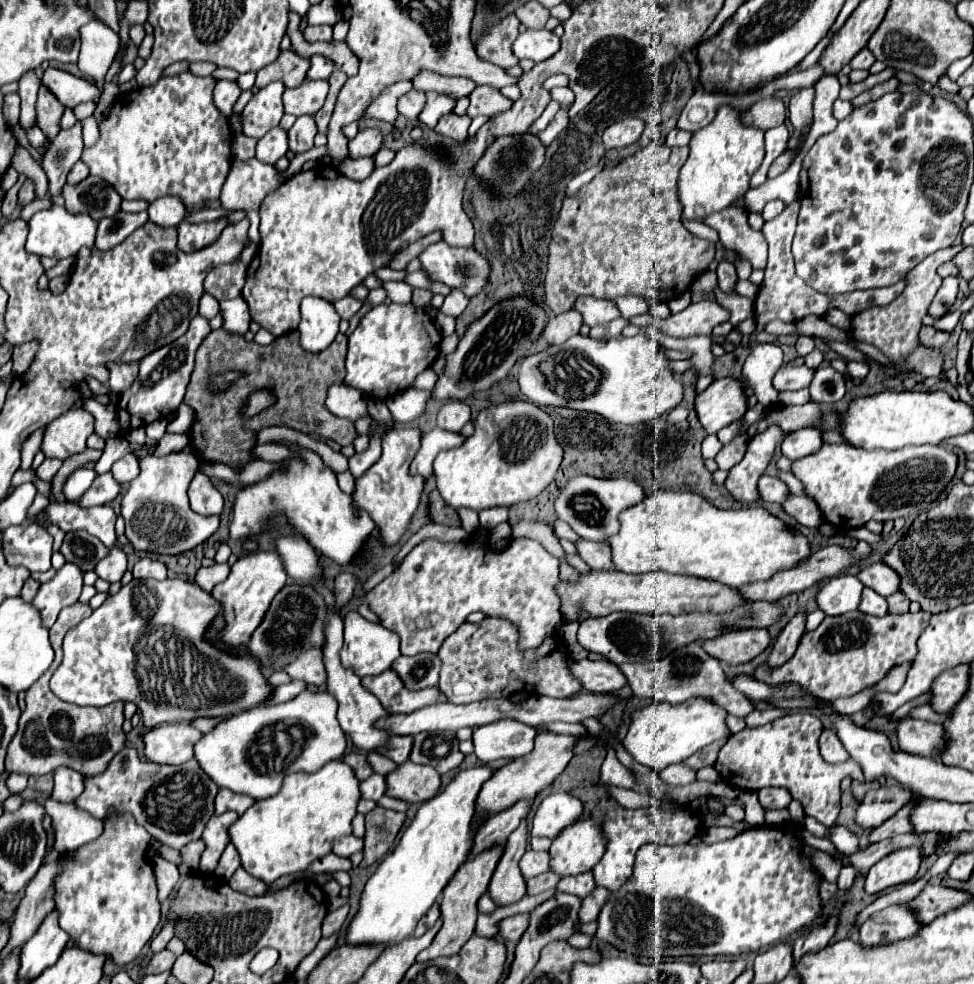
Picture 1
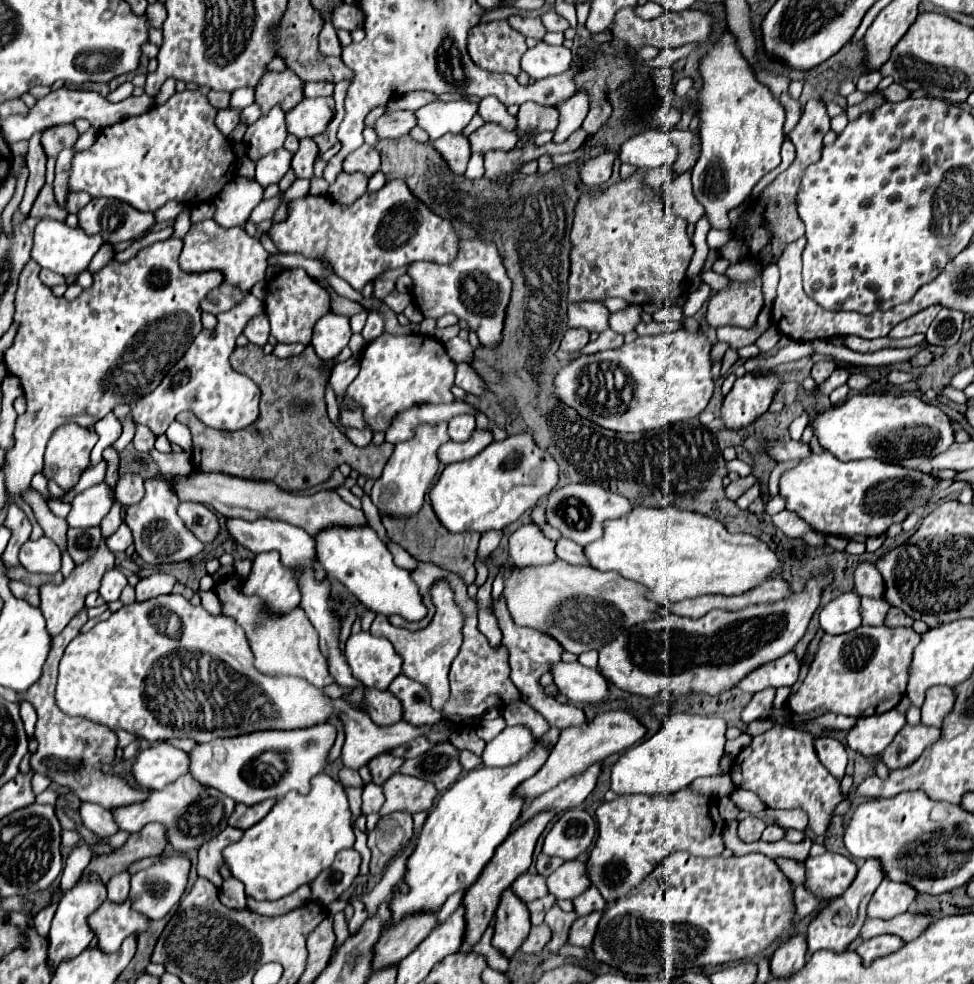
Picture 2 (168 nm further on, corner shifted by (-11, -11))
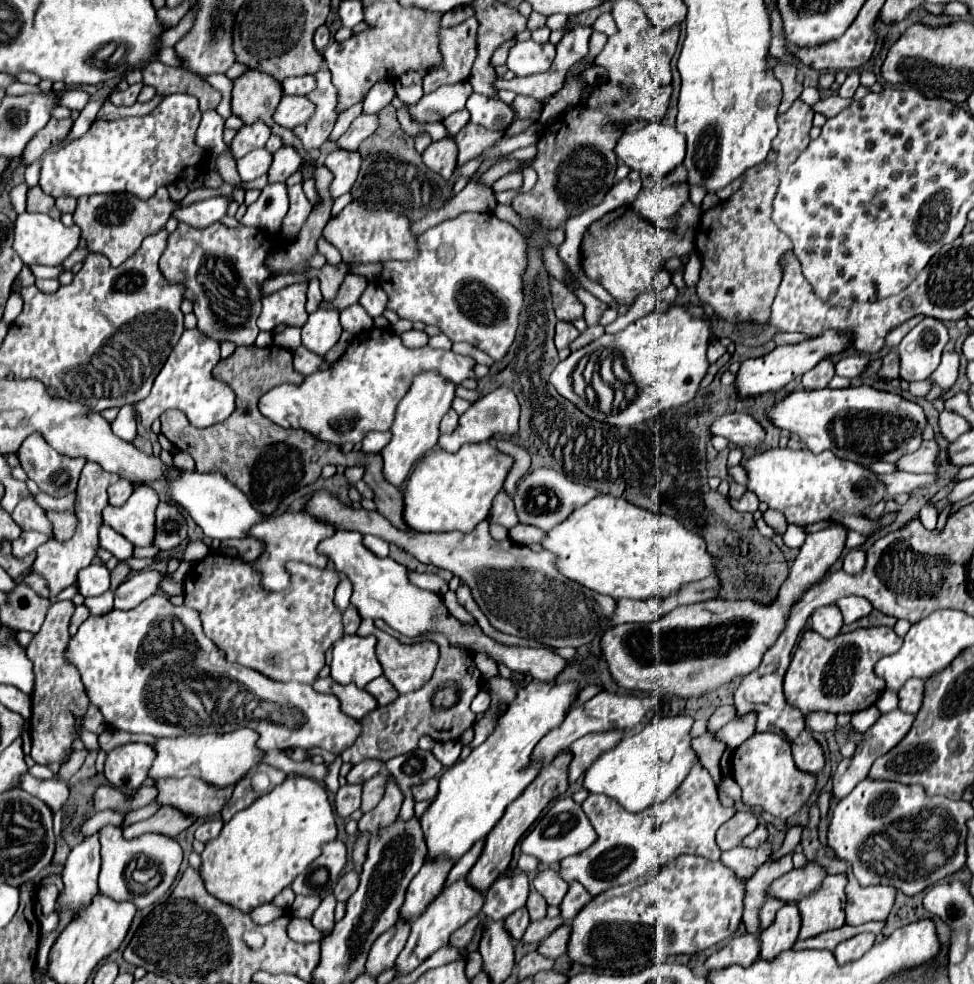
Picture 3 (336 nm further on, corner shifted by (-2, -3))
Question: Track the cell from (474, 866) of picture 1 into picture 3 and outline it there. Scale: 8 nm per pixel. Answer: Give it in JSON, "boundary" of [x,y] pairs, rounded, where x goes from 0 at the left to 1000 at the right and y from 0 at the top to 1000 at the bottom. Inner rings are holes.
{"boundary":[[[578,764],[574,766],[562,780],[557,780],[551,789],[549,795],[545,795],[539,805],[525,817],[521,819],[521,825],[516,827],[516,831],[512,833],[512,837],[500,848],[498,852],[498,860],[496,860],[496,866],[492,870],[492,874],[488,876],[488,880],[484,882],[484,886],[479,888],[479,898],[484,898],[484,902],[492,902],[492,907],[500,907],[500,902],[521,884],[525,872],[527,872],[527,864],[531,860],[531,856],[535,854],[535,850],[541,846],[541,841],[553,831],[553,827],[560,823],[560,819],[568,813],[568,811],[574,811],[576,807],[580,807],[580,803],[584,801],[584,797],[580,799],[582,795],[582,778],[586,774],[586,766],[584,764]]]}

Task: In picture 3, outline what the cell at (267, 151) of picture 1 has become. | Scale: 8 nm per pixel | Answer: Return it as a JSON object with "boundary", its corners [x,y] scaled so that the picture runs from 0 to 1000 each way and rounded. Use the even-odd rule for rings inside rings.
{"boundary":[[[274,150],[260,152],[260,154],[256,154],[254,159],[249,159],[249,161],[243,163],[245,179],[247,179],[252,185],[262,183],[262,181],[274,177],[274,173],[276,173],[276,169],[278,169],[278,163],[280,163],[280,157],[278,157]]]}

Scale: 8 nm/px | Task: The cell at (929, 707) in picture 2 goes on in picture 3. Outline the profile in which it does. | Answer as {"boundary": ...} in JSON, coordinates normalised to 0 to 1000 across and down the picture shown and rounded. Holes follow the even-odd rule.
{"boundary":[[[935,689],[929,693],[929,697],[923,701],[923,722],[933,724],[933,726],[941,726],[946,720],[946,711],[948,711],[948,699],[950,693],[944,689]]]}

